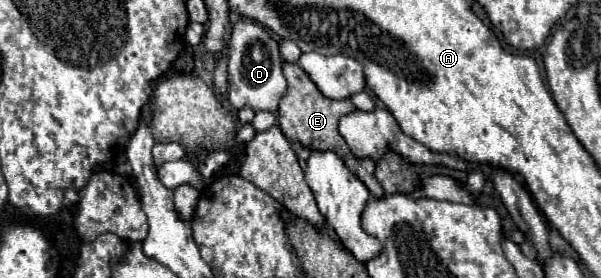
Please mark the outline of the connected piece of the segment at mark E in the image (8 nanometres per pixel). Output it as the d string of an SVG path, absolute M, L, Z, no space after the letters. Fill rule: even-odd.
M284 61L282 65L284 69L284 77L288 79L288 91L286 95L282 97L280 101L280 109L278 109L278 123L280 123L280 129L284 131L284 135L290 139L290 141L298 141L306 147L312 147L312 149L328 149L328 151L334 151L338 157L344 159L344 165L368 187L368 191L374 195L374 197L382 197L384 195L384 189L380 187L380 183L376 181L374 177L374 167L376 163L372 159L358 159L350 153L346 141L342 139L342 135L338 133L338 121L340 121L340 115L348 115L350 111L354 111L354 103L350 99L342 99L342 101L332 101L328 97L324 97L320 93L320 89L314 85L314 81L306 75L306 71L302 67L298 67L296 63L288 63Z

